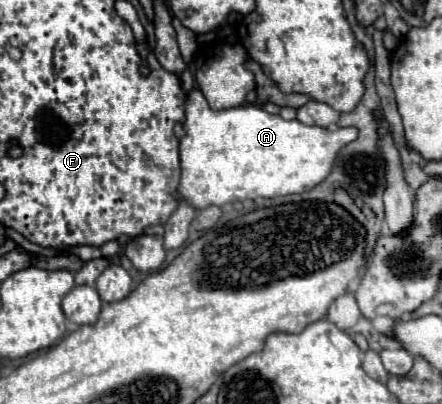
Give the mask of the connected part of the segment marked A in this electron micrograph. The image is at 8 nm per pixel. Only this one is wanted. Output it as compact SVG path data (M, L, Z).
M199 89L189 91L185 115L185 137L179 141L181 181L177 187L177 195L195 209L205 209L209 205L221 207L225 203L255 197L283 197L293 193L305 193L331 173L339 149L357 139L357 129L353 127L323 129L317 125L303 125L297 119L285 121L281 115L271 115L263 111L261 105L239 105L215 111L209 107L207 99Z

